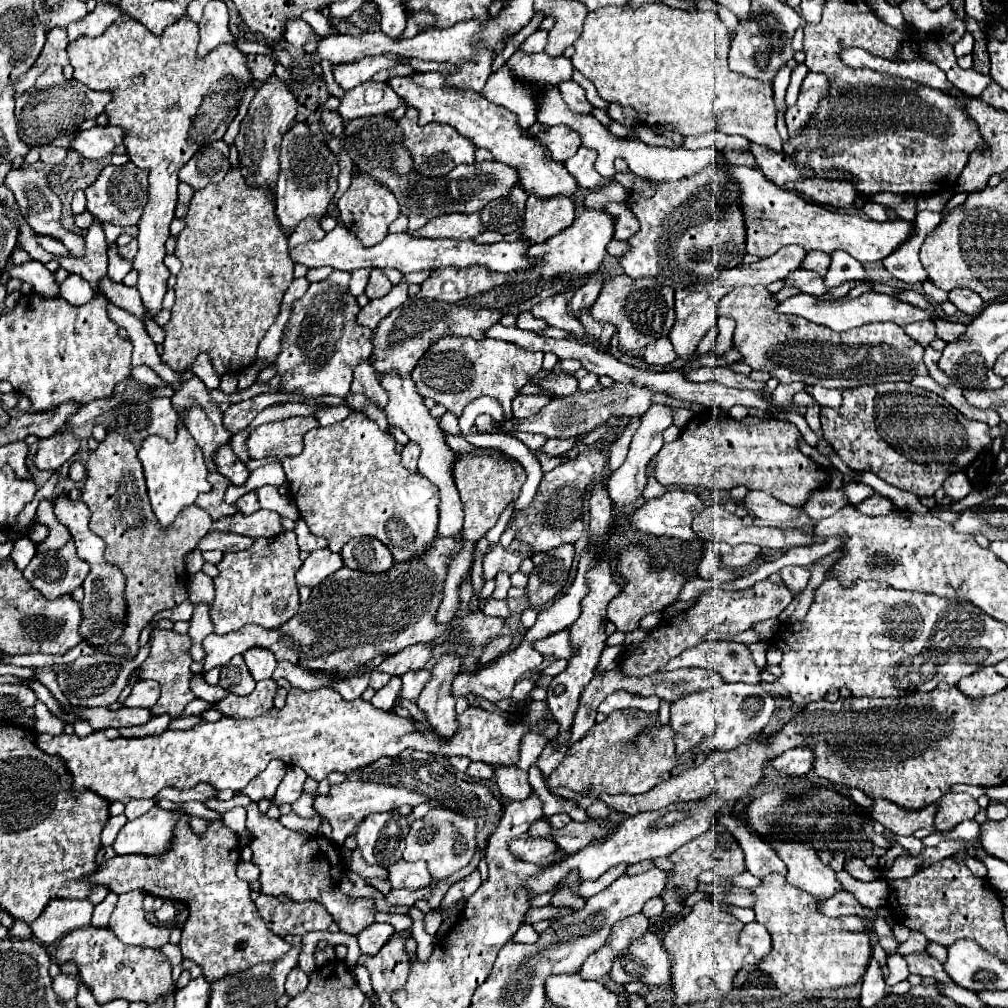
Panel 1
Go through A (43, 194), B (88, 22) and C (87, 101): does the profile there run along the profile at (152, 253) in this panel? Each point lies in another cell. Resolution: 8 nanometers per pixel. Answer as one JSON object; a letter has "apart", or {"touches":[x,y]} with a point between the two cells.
{"A":"apart","B":{"touches":[96,35]},"C":{"touches":[96,90]}}

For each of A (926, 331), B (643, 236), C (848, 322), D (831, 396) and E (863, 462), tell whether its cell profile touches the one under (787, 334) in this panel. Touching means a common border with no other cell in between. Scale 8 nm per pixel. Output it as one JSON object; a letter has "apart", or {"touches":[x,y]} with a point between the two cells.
{"A":{"touches":[913,338]},"B":{"touches":[719,300]},"C":{"touches":[831,328]},"D":{"touches":[824,386]},"E":{"touches":[874,384]}}

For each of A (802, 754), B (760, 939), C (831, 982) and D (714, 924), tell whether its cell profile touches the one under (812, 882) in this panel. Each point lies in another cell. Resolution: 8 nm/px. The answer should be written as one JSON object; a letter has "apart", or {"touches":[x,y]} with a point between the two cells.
{"A":"apart","B":"apart","C":{"touches":[802,888]},"D":"apart"}

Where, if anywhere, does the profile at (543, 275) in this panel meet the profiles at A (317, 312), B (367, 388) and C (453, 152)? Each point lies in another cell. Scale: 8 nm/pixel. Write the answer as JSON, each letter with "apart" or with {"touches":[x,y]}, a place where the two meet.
{"A":{"touches":[371,343]},"B":{"touches":[373,368]},"C":"apart"}

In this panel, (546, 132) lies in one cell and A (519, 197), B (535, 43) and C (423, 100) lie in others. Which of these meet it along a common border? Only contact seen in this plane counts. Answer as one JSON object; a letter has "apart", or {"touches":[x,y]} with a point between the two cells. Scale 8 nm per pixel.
{"A":"apart","B":"apart","C":{"touches":[543,148]}}

